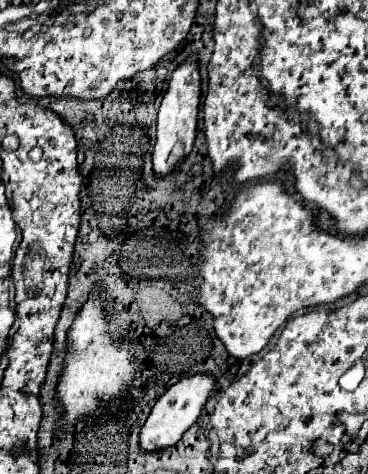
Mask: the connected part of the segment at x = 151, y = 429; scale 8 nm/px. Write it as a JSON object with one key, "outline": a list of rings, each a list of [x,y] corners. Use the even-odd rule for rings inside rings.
{"outline":[[[191,375],[187,379],[181,379],[181,383],[171,385],[163,393],[163,397],[155,403],[155,407],[151,409],[151,415],[147,417],[141,429],[141,435],[139,435],[141,447],[145,451],[157,451],[157,449],[175,445],[183,437],[183,433],[199,419],[215,385],[217,385],[217,379],[211,379],[211,375]]]}

